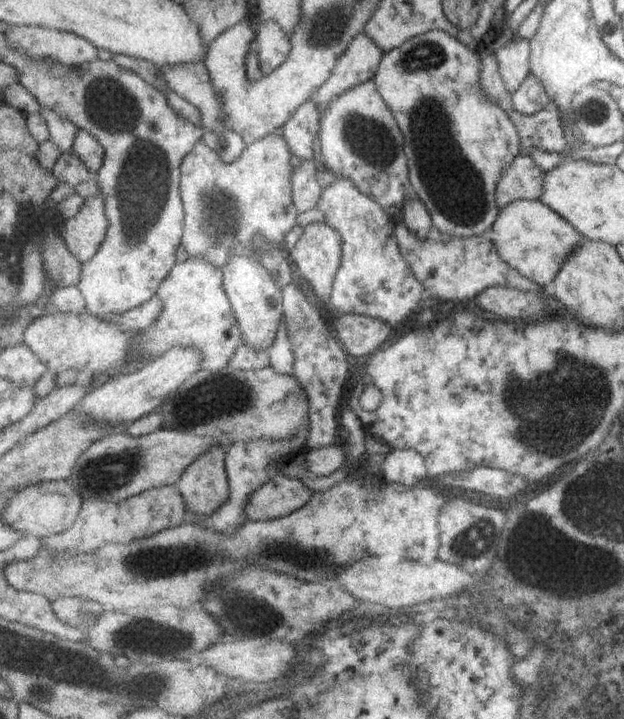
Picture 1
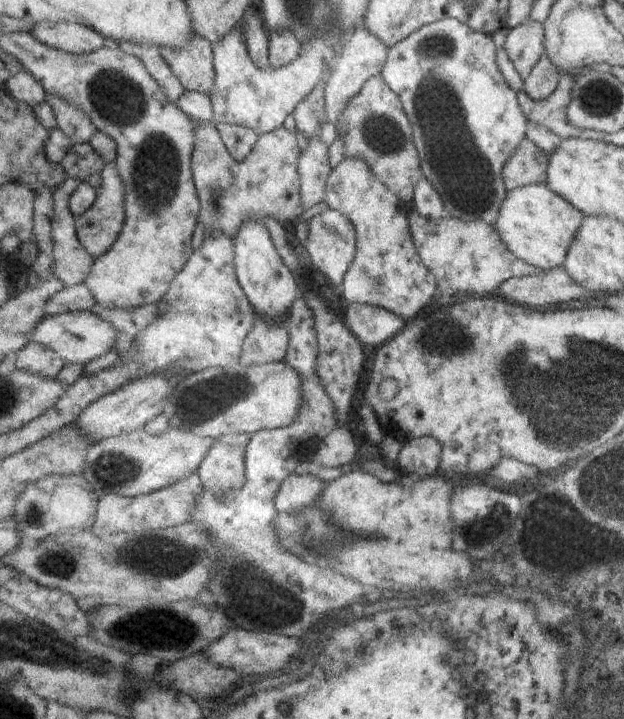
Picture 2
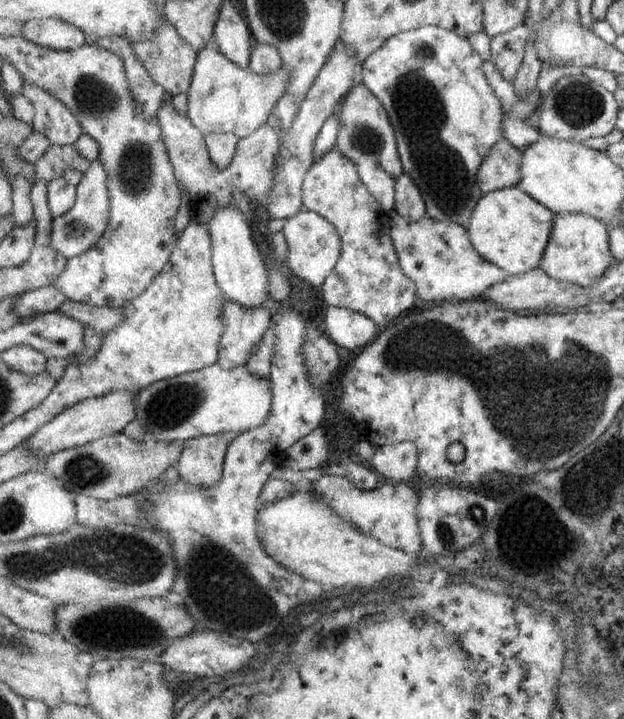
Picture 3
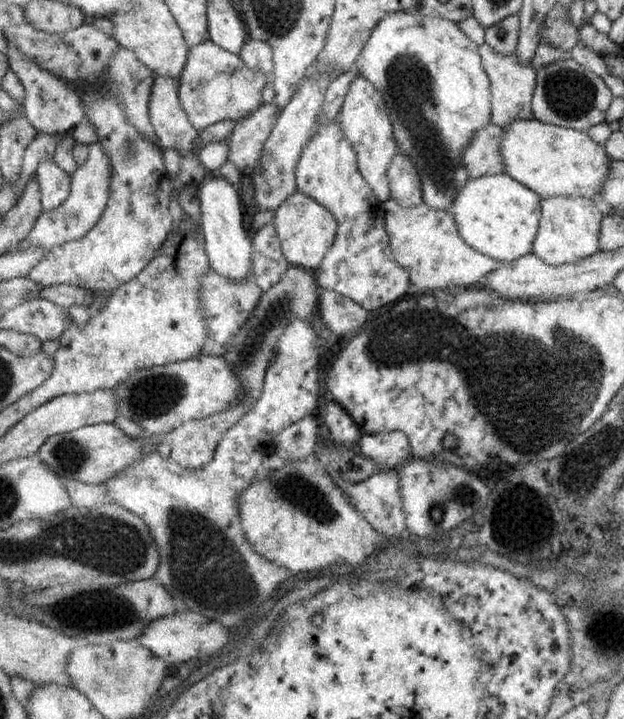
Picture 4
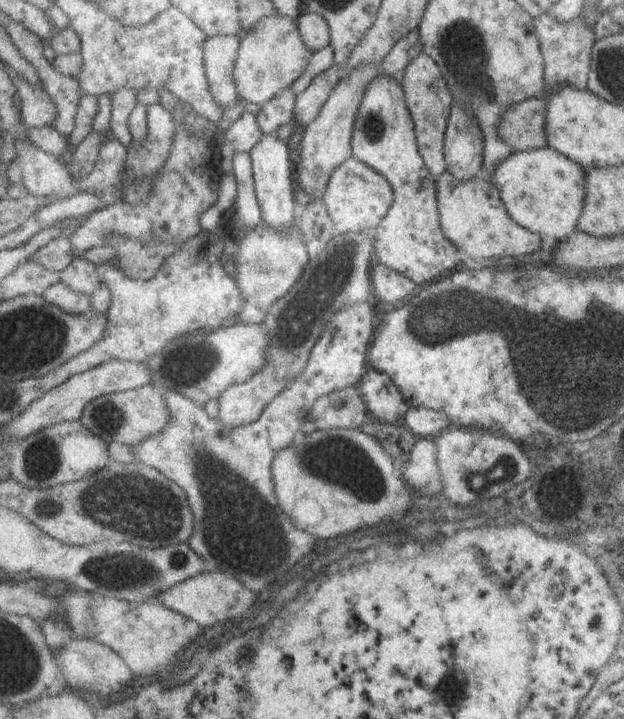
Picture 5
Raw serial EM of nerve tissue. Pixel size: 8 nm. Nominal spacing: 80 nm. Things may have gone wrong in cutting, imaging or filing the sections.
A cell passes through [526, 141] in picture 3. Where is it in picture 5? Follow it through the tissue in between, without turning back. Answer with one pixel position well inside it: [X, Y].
[567, 46]

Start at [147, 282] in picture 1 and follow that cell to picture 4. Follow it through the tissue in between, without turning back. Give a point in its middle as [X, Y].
[138, 221]

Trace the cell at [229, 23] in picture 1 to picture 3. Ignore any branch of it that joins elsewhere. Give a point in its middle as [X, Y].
[197, 20]

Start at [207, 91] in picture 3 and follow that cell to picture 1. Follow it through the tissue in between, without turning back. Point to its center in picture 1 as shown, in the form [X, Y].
[338, 4]

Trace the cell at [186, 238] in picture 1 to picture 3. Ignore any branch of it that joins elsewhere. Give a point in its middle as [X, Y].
[253, 173]

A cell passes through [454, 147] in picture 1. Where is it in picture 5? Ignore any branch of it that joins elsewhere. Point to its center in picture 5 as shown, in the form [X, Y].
[487, 46]

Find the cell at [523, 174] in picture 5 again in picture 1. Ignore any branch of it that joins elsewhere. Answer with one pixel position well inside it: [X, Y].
[536, 240]

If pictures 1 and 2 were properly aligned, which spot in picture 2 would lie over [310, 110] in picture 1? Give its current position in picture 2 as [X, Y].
[322, 108]

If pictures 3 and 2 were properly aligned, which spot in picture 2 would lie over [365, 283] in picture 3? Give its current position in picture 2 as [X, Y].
[384, 273]

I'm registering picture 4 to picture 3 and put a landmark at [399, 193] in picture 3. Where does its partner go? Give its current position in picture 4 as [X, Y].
[394, 187]

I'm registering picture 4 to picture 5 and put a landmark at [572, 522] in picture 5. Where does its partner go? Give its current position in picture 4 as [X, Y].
[529, 540]

